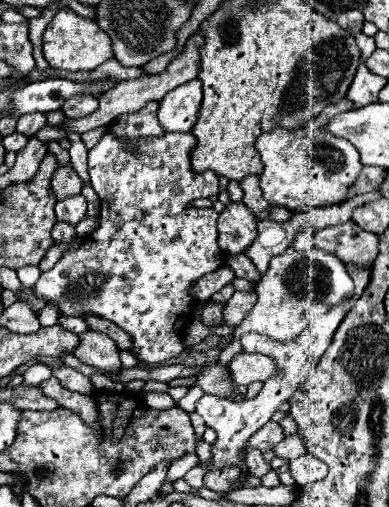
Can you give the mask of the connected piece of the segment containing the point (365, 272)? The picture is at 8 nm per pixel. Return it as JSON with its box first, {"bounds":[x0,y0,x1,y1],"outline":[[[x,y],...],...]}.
{"bounds":[347,265,369,297],"outline":[[[347,265],[347,271],[349,275],[353,277],[355,285],[357,285],[357,297],[363,293],[363,289],[367,287],[369,283],[369,269],[361,269],[359,265]]]}

